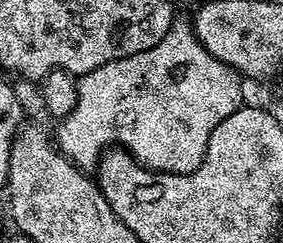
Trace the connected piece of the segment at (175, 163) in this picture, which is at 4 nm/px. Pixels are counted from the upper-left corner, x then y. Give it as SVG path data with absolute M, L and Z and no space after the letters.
M175 22L170 32L152 49L144 49L123 59L113 59L88 74L78 82L75 108L57 124L56 143L76 167L90 169L97 164L103 151L117 145L125 149L145 167L153 171L170 171L173 175L187 175L200 169L208 141L225 124L232 113L243 106L242 83L238 72L224 61L212 57L208 49L194 36L189 22Z

